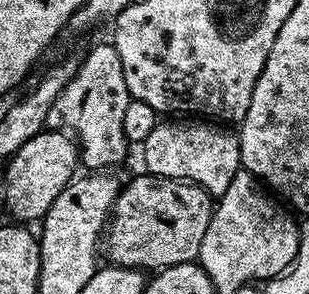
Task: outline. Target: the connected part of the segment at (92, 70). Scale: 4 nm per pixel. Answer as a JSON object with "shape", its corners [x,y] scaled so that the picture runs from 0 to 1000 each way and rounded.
{"shape":[[[369,143],[320,146],[282,190],[265,190],[256,245],[230,265],[223,289],[210,289],[184,344],[172,344],[152,432],[214,439],[249,463],[272,571],[307,588],[372,575],[417,510],[405,466],[405,357],[417,357],[424,333],[405,289],[405,248],[392,235],[392,194]]]}

